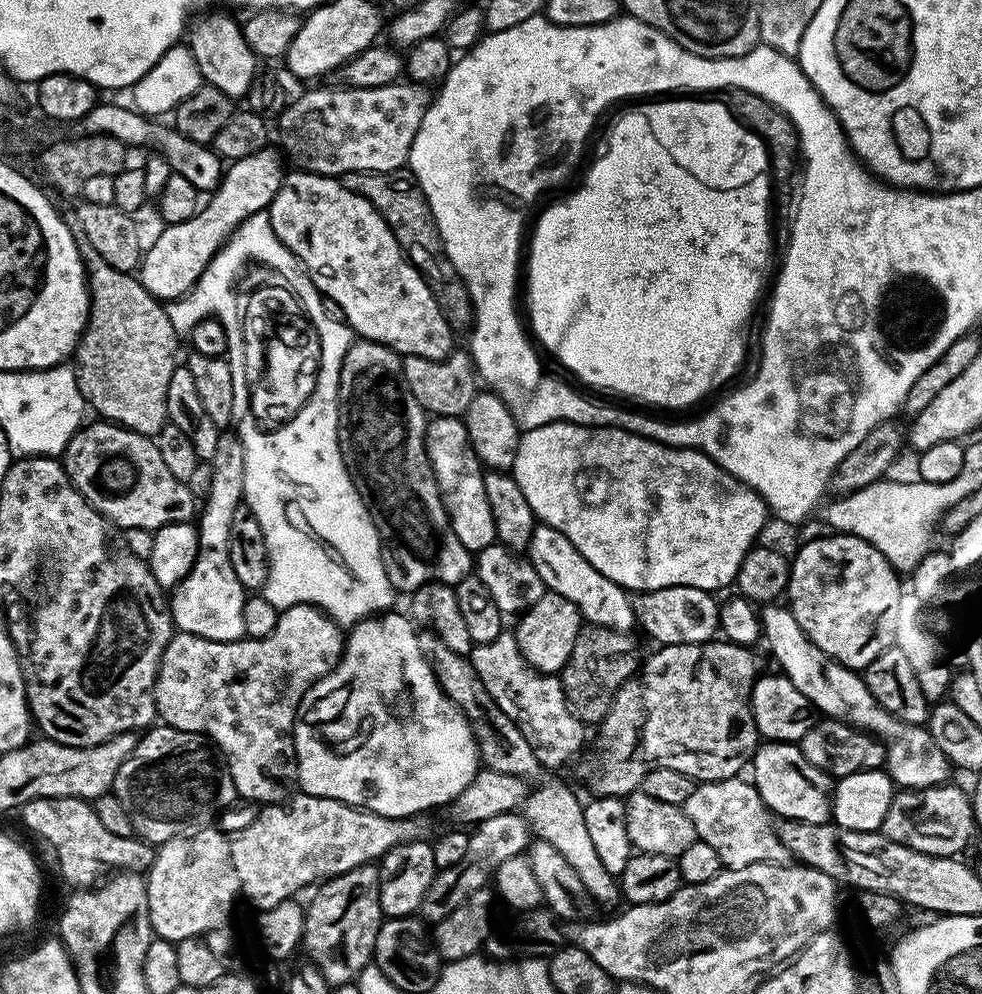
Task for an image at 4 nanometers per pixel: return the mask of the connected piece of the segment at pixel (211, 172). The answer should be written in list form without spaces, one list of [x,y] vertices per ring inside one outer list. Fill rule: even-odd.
[[[98,102],[90,114],[86,114],[81,120],[75,121],[74,130],[76,136],[109,136],[118,142],[122,142],[129,149],[152,148],[155,155],[166,158],[175,175],[186,178],[190,186],[194,186],[201,194],[211,194],[220,187],[226,171],[222,158],[217,152],[213,152],[207,144],[199,144],[190,138],[186,138],[174,126],[168,128],[159,119],[145,116],[137,112],[132,106],[123,108],[120,104],[104,104]]]

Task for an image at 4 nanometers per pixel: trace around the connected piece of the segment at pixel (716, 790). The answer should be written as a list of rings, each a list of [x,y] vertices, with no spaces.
[[[733,778],[697,783],[694,794],[690,794],[682,805],[684,813],[690,822],[694,822],[698,839],[716,851],[724,868],[789,863],[788,847],[784,845],[768,807],[762,802],[755,783],[745,780]]]

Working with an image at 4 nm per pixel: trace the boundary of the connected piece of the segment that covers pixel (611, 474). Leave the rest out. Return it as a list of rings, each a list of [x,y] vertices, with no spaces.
[[[554,422],[538,426],[521,435],[518,454],[514,454],[510,471],[522,489],[526,502],[530,502],[530,510],[534,510],[537,521],[549,524],[554,530],[566,534],[566,538],[570,538],[578,554],[582,554],[582,558],[586,558],[586,562],[590,562],[590,566],[594,566],[598,574],[610,578],[610,582],[632,594],[653,592],[670,586],[694,586],[701,588],[703,592],[719,593],[719,588],[731,585],[735,581],[738,566],[742,566],[742,558],[746,558],[749,550],[759,541],[756,539],[759,538],[764,523],[770,520],[770,509],[765,504],[763,496],[748,488],[741,480],[733,478],[726,469],[717,466],[704,452],[698,452],[695,448],[676,448],[673,444],[659,444],[657,440],[628,432],[625,428],[591,428],[570,422]]]

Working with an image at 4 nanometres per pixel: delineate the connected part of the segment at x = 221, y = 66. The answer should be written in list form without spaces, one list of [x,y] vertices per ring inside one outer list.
[[[208,12],[205,16],[198,16],[191,21],[187,29],[186,45],[198,64],[203,83],[213,84],[234,102],[239,101],[239,96],[240,99],[247,97],[250,86],[258,75],[256,69],[258,57],[246,42],[241,21],[239,19],[236,21],[234,17],[227,16],[224,12]]]

